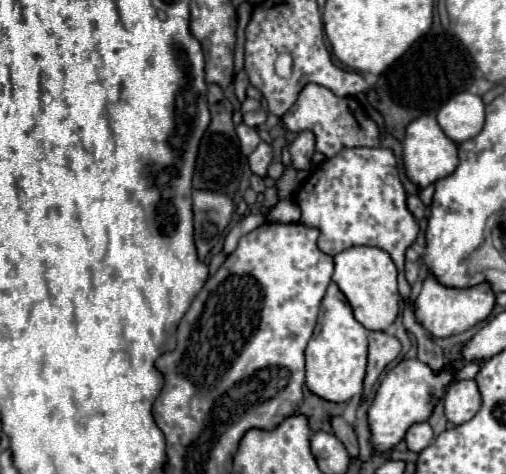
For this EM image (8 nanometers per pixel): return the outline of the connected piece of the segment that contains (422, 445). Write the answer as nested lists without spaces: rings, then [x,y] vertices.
[[[421,422],[421,424],[413,424],[409,430],[407,430],[407,436],[405,436],[405,442],[407,442],[407,448],[411,452],[423,452],[431,442],[433,442],[433,430],[427,422]]]

